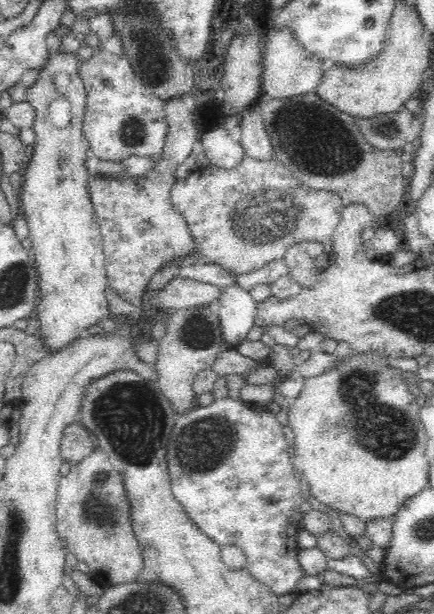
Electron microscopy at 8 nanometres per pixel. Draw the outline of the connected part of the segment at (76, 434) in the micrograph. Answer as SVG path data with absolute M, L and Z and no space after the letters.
M70 423L64 427L59 453L63 461L74 465L92 453L95 448L97 448L95 436L81 423Z

